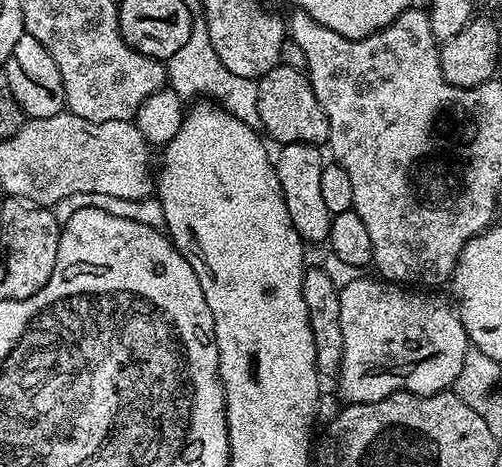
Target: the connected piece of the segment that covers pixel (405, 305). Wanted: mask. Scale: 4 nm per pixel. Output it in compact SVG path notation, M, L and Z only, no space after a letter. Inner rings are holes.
M383 278L376 280L352 280L348 285L340 288L340 309L342 310L342 362L338 373L340 380L340 396L348 404L365 404L366 402L378 402L395 392L413 392L419 396L433 396L439 392L447 392L453 387L462 370L466 354L470 347L470 341L466 330L460 321L460 313L451 303L448 304L440 296L423 296L423 291L413 290L408 286L401 286L395 282L389 282Z

